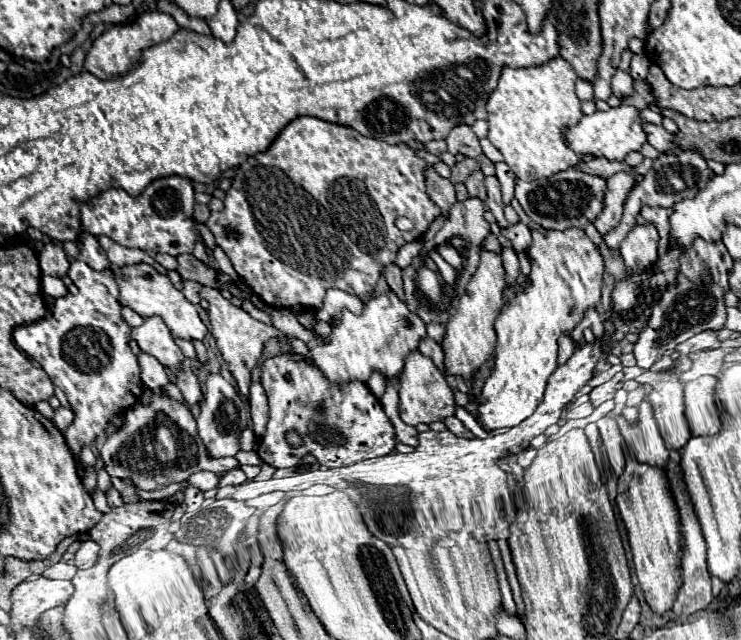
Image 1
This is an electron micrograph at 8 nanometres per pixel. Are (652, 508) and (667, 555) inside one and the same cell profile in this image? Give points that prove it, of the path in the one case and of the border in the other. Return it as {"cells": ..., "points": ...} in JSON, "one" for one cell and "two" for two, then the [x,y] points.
{"cells":"one","points":[[660,532]]}

